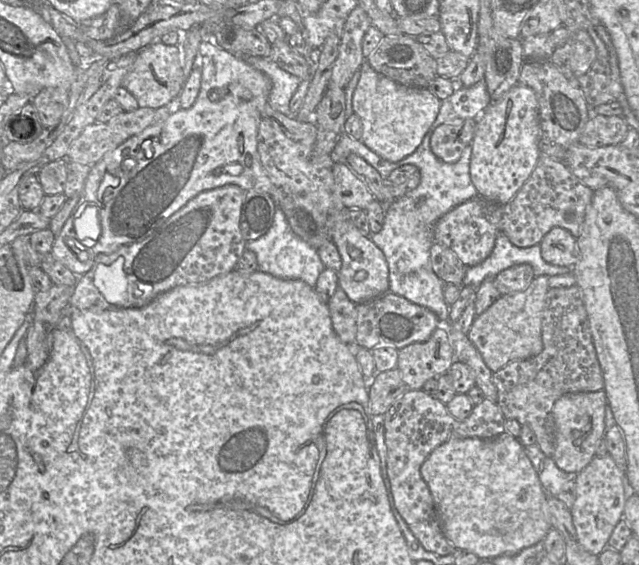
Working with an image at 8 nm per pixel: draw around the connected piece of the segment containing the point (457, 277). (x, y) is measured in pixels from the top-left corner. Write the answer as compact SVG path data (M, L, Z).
M434 241L430 249L430 260L435 274L445 283L463 287L467 266L455 252Z

